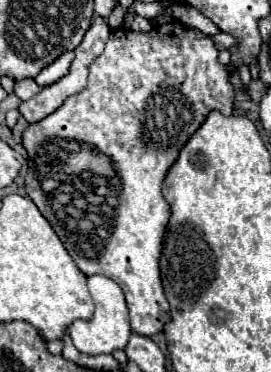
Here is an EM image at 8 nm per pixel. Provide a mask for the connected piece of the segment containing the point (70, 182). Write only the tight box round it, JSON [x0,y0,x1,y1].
[22,22,236,336]

